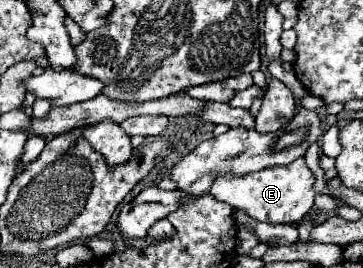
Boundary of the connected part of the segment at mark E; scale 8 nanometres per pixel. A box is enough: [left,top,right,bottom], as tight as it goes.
[205,158,315,224]

